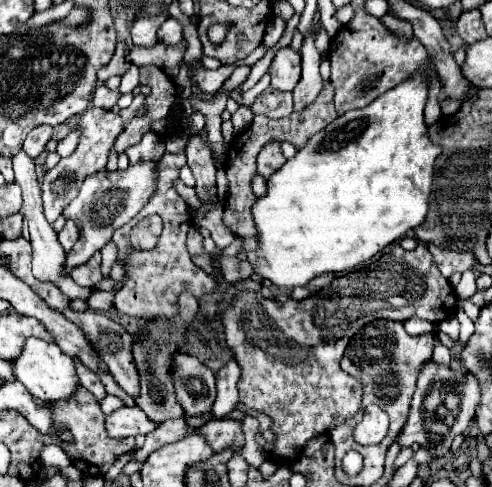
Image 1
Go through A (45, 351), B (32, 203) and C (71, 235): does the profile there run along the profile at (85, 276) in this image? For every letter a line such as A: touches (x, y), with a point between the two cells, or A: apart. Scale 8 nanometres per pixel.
A: apart
B: touches (79, 284)
C: apart

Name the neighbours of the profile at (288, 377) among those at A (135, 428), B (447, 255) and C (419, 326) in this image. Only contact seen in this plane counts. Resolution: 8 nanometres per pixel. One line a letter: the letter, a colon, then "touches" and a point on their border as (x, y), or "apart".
A: apart
B: touches (435, 263)
C: touches (421, 319)

